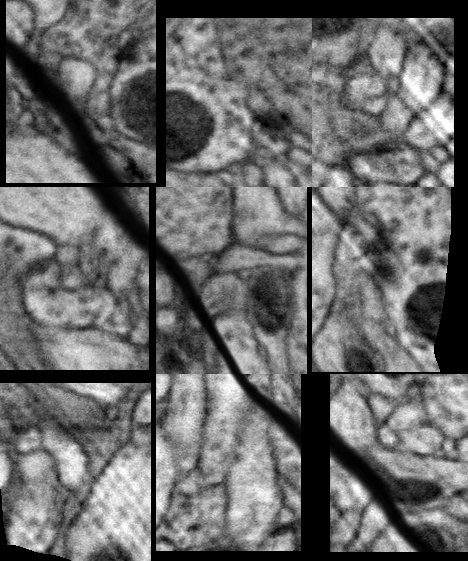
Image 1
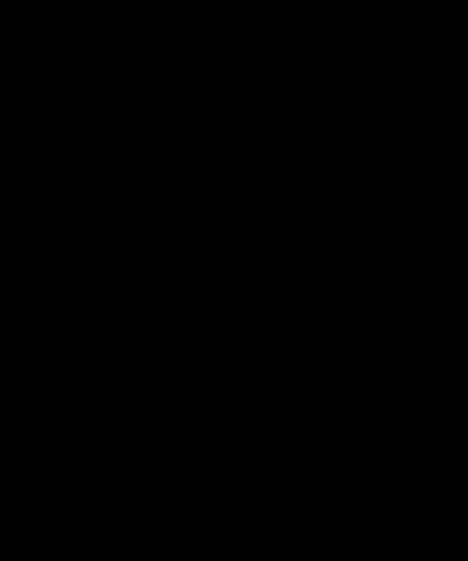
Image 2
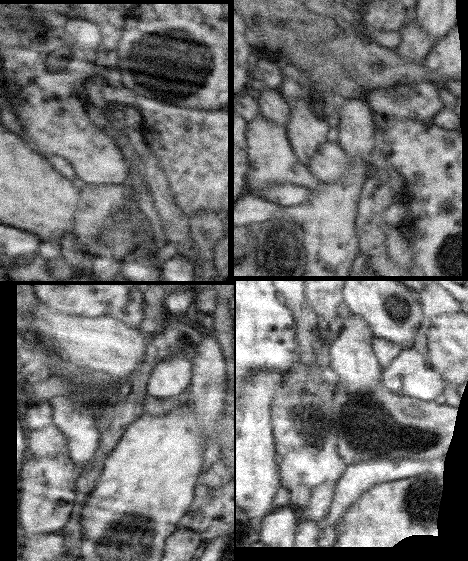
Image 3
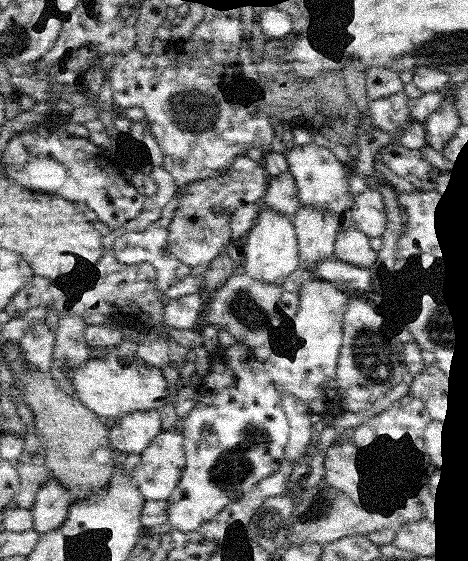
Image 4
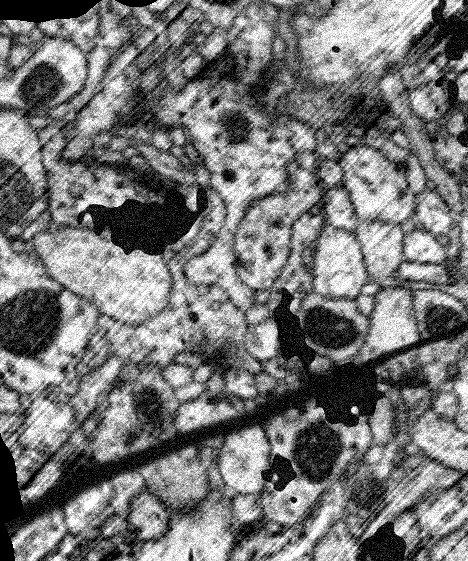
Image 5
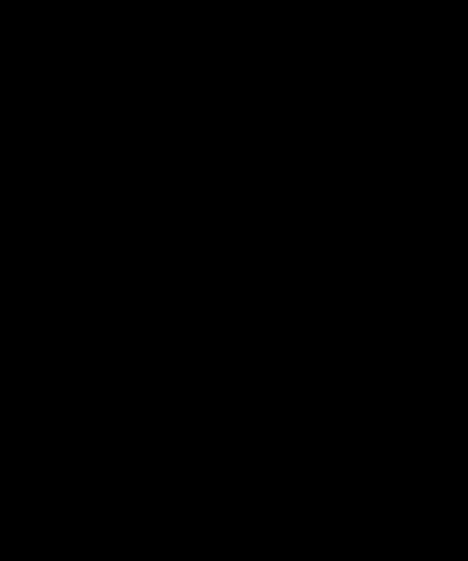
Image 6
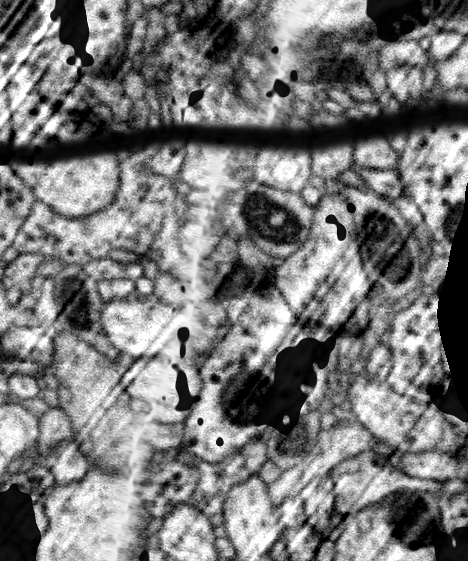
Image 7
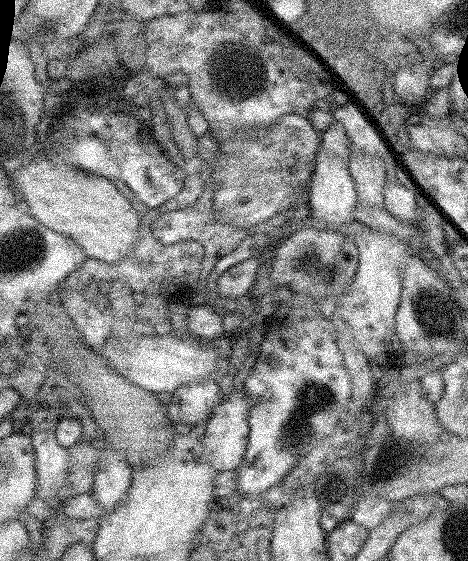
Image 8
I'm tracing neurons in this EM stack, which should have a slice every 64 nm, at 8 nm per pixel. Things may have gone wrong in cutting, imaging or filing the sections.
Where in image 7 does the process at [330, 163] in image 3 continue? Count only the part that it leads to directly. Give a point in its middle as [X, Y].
[371, 150]

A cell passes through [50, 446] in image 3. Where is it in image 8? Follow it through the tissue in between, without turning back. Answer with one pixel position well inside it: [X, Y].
[87, 459]

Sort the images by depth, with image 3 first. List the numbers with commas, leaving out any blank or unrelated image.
3, 1, 8, 4, 5, 7

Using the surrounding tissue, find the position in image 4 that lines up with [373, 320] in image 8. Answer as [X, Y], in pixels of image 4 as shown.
[311, 365]

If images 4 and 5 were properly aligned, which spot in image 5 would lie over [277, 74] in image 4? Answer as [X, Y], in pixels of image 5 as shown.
[311, 76]

